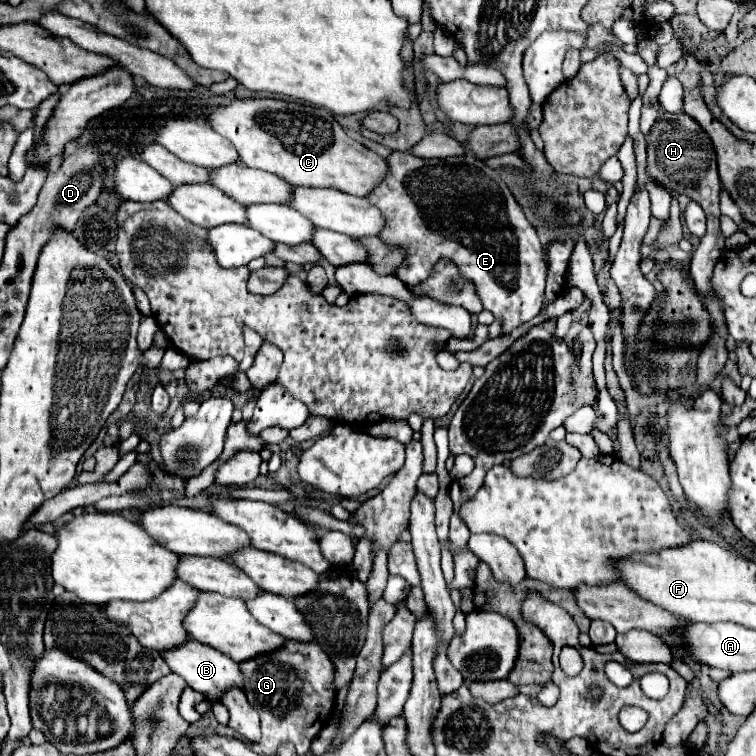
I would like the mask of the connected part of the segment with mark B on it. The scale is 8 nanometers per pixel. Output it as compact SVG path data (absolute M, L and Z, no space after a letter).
M188 640L186 644L174 648L174 650L166 650L162 652L164 660L168 662L170 670L178 676L182 676L190 688L194 688L196 692L204 694L208 700L222 700L224 692L228 692L228 688L240 688L244 690L244 680L242 680L242 672L240 672L240 666L226 654L202 644L202 642L196 642L196 640Z

